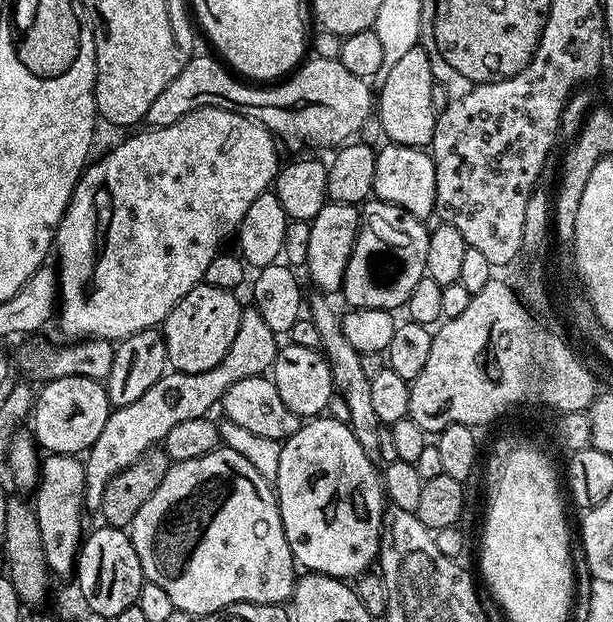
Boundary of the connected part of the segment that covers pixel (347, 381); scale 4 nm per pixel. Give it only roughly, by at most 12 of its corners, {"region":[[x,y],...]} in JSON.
{"region":[[326,300],[309,301],[334,379],[350,411],[356,442],[371,457],[380,446],[372,386],[344,338],[342,317]]}

